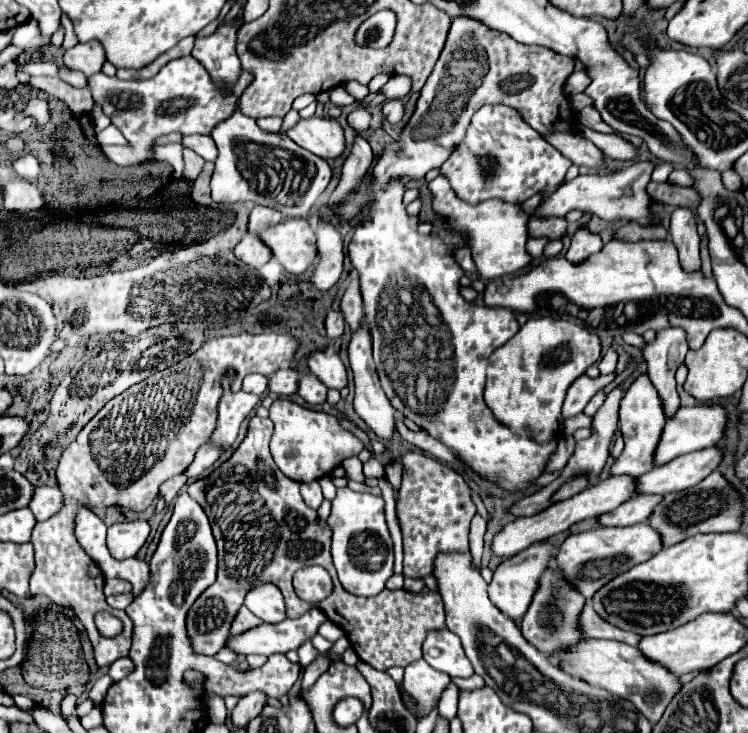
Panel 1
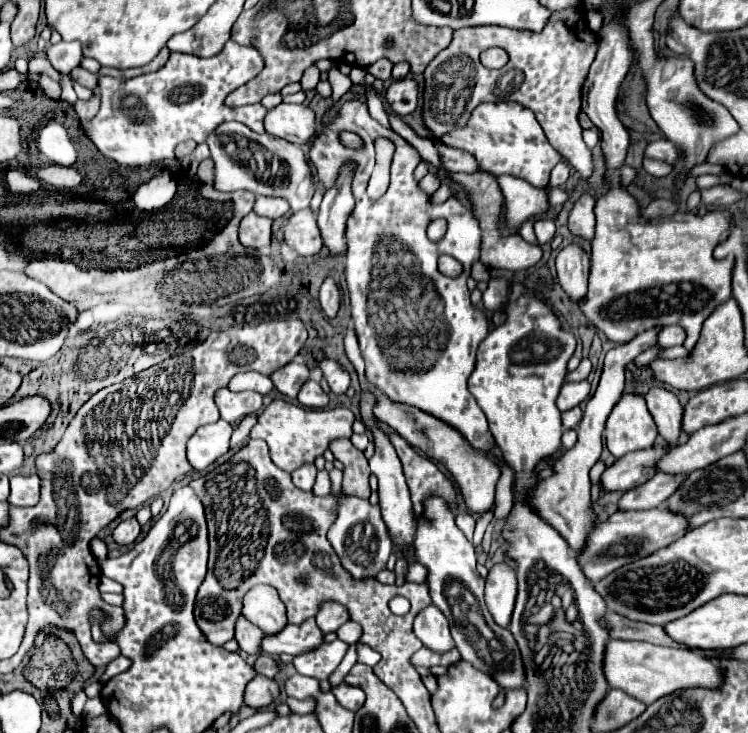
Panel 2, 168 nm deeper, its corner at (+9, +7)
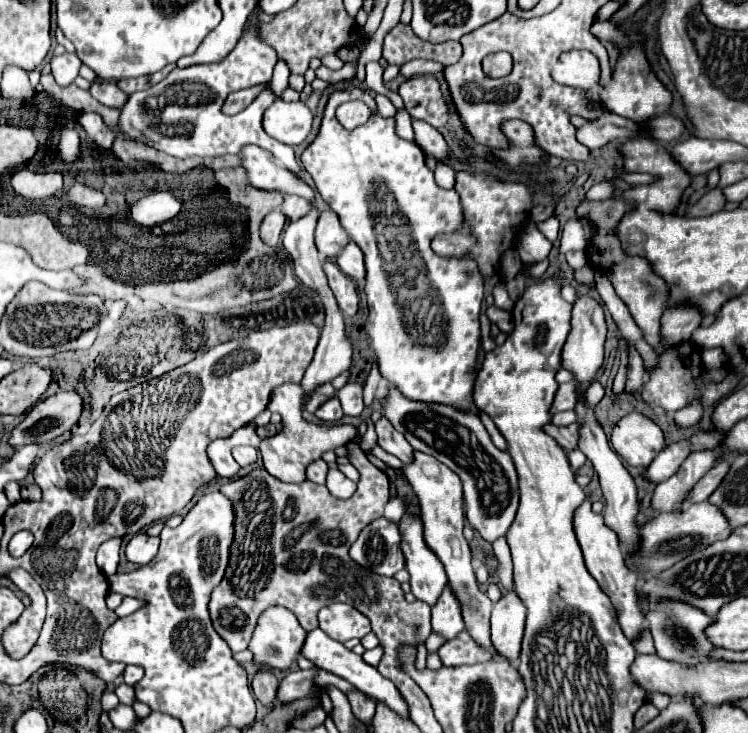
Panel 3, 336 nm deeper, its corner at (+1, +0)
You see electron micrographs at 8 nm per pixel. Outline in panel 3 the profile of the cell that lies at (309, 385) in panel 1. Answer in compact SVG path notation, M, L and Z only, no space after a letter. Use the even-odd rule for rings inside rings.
M337 398L327 400L325 404L321 404L321 408L315 412L315 416L317 416L319 420L323 420L323 422L337 422L337 420L341 420L343 410L341 410L339 400L337 400Z

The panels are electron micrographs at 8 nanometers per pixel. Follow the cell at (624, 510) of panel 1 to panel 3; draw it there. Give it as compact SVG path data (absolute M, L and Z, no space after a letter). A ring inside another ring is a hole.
M723 460L723 462L717 462L717 466L713 466L695 486L693 486L693 492L689 492L689 502L693 504L693 502L705 502L709 496L711 496L711 492L721 484L721 480L723 480L723 476L727 474L727 470L729 470L729 460Z

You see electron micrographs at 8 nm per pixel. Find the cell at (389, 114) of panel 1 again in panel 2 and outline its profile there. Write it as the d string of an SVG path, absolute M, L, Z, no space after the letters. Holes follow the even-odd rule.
M411 77L393 81L387 87L387 103L389 103L389 109L393 113L401 115L401 117L413 113L415 107L417 107L417 101L419 101L419 85Z

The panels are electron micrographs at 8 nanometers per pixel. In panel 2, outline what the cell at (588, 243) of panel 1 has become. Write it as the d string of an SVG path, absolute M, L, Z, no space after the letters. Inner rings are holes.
M567 245L557 255L559 287L565 291L573 305L579 305L587 295L589 285L589 255L581 245Z

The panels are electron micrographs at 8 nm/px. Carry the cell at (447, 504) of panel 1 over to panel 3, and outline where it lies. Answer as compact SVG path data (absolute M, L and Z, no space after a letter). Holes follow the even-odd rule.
M385 418L377 420L377 422L375 422L375 432L377 432L377 436L379 436L377 444L379 444L385 452L397 456L405 466L413 462L413 452L415 452L413 446L405 440L405 436L403 436L401 432L397 432L397 430L391 426L389 420L385 420Z

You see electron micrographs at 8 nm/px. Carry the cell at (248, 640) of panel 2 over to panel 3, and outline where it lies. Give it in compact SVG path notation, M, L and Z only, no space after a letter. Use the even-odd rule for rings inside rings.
M259 668L253 682L253 694L255 698L259 698L265 706L275 704L275 692L277 692L277 678L273 674L273 670L269 668Z

